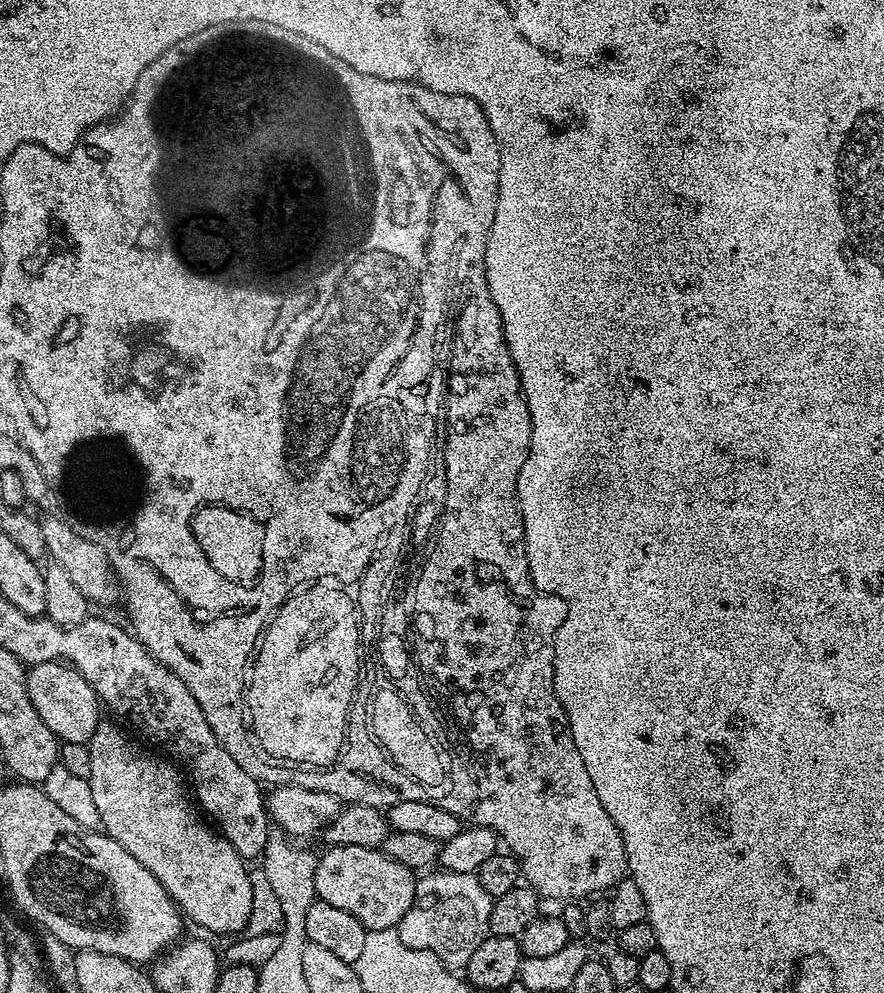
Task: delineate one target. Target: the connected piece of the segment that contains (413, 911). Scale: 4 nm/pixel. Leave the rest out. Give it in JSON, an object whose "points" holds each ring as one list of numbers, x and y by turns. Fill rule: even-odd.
{"points":[[443,870,429,871,417,879,414,902,400,919,398,931,402,942,414,950,430,950,449,970,463,969,470,962,470,954,474,954,474,950,478,950,478,946,482,946,482,942,490,934,488,927,493,899,490,894,486,894,486,890,482,890,482,882,474,872,454,874]]}

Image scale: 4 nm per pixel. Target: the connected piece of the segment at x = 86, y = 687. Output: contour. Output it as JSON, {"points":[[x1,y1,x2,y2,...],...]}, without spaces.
{"points":[[58,660,33,664,27,669,28,693,34,710,50,726,56,739,69,744,78,742,87,744,91,740,94,730,102,723,102,705,96,696,96,691,82,678,77,668]]}

